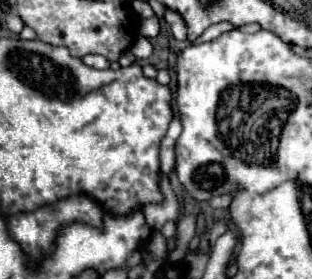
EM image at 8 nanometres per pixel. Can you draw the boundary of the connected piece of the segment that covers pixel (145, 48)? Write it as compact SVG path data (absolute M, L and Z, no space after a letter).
M138 36L136 42L134 42L134 46L132 46L132 54L136 56L136 60L144 60L144 58L148 58L148 56L152 54L152 44L148 42L148 38Z

